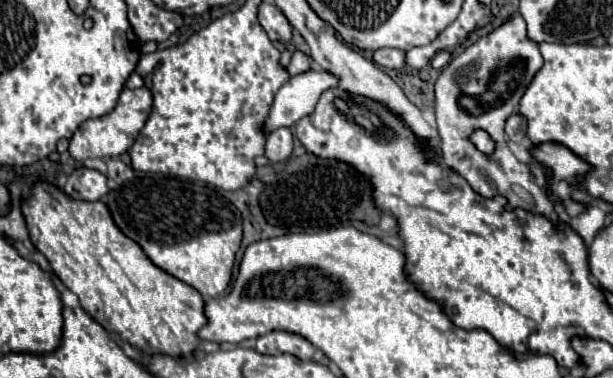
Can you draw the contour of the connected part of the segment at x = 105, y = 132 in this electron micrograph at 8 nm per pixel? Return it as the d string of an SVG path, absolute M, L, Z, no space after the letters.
M144 86L144 88L124 88L116 108L102 116L102 118L94 118L94 120L86 120L70 138L70 154L76 160L86 160L86 158L110 158L110 156L120 156L124 154L136 140L136 134L142 130L142 126L146 124L148 116L152 112L152 92Z

